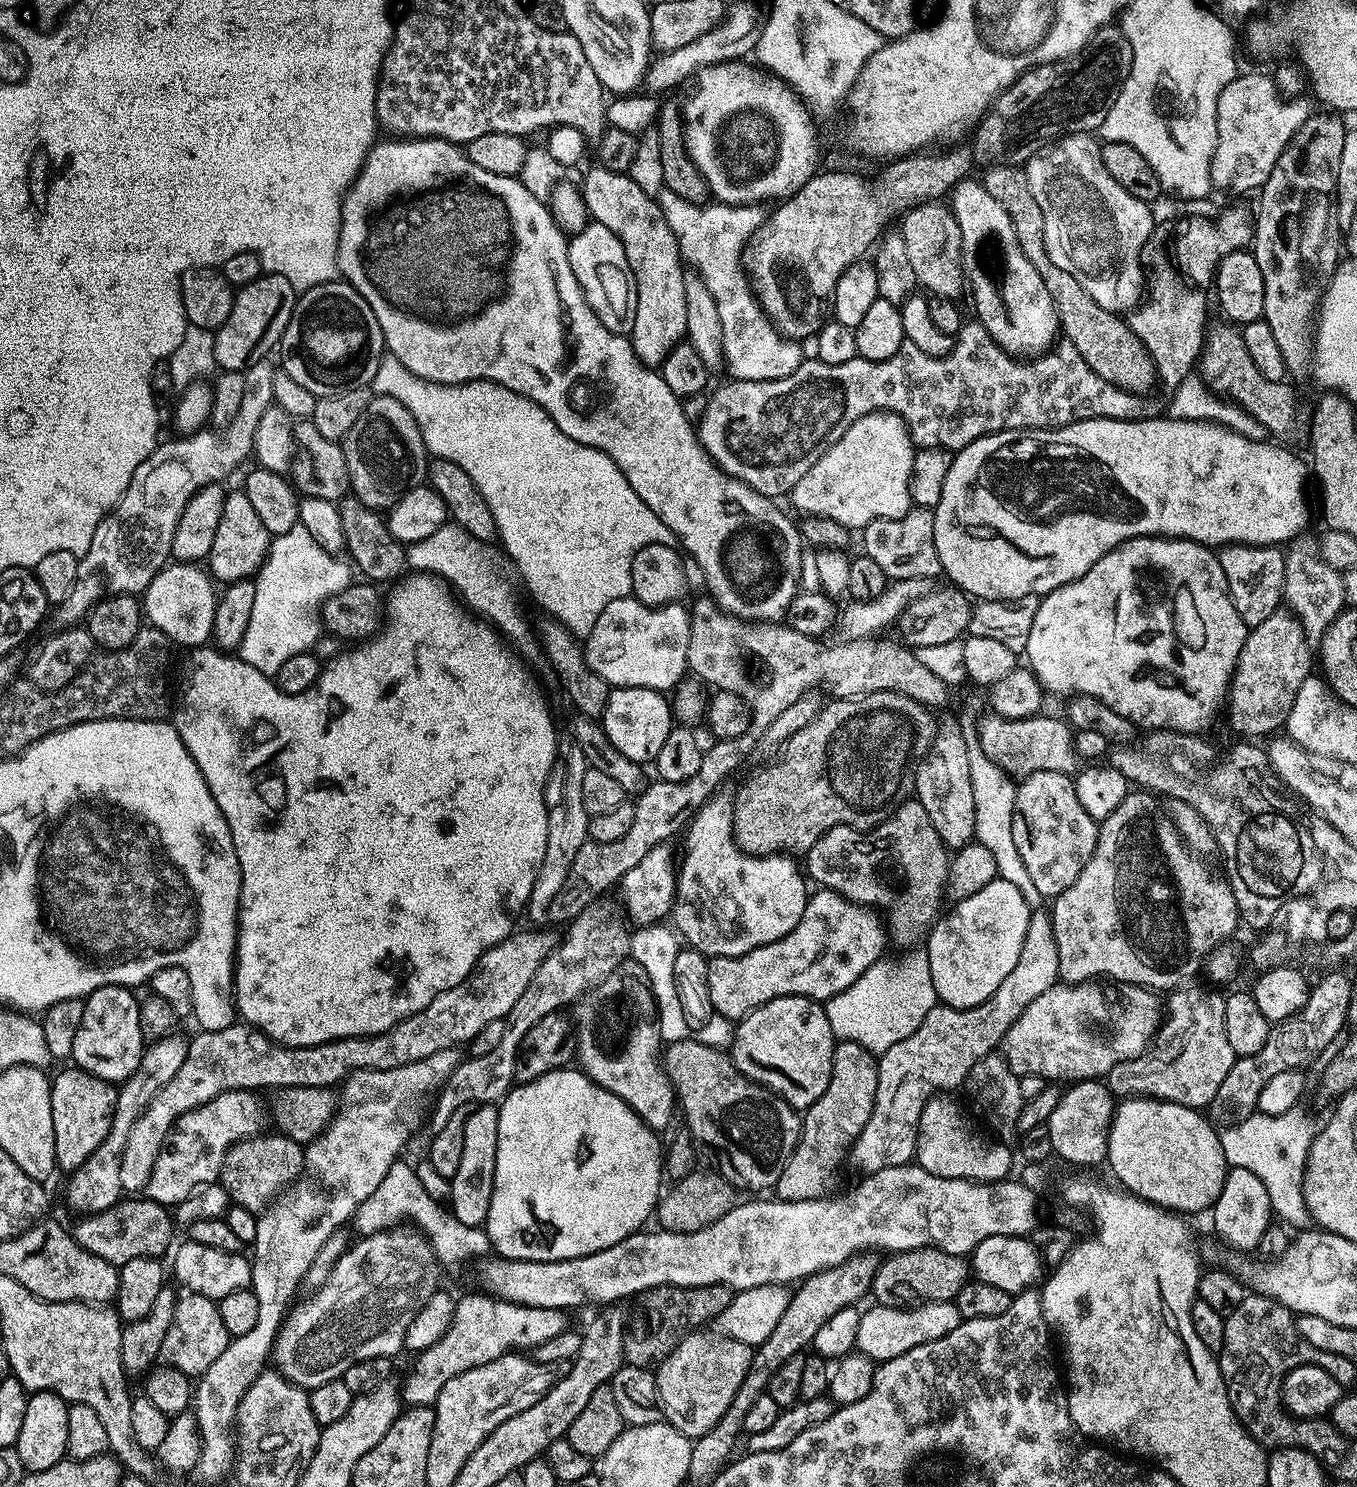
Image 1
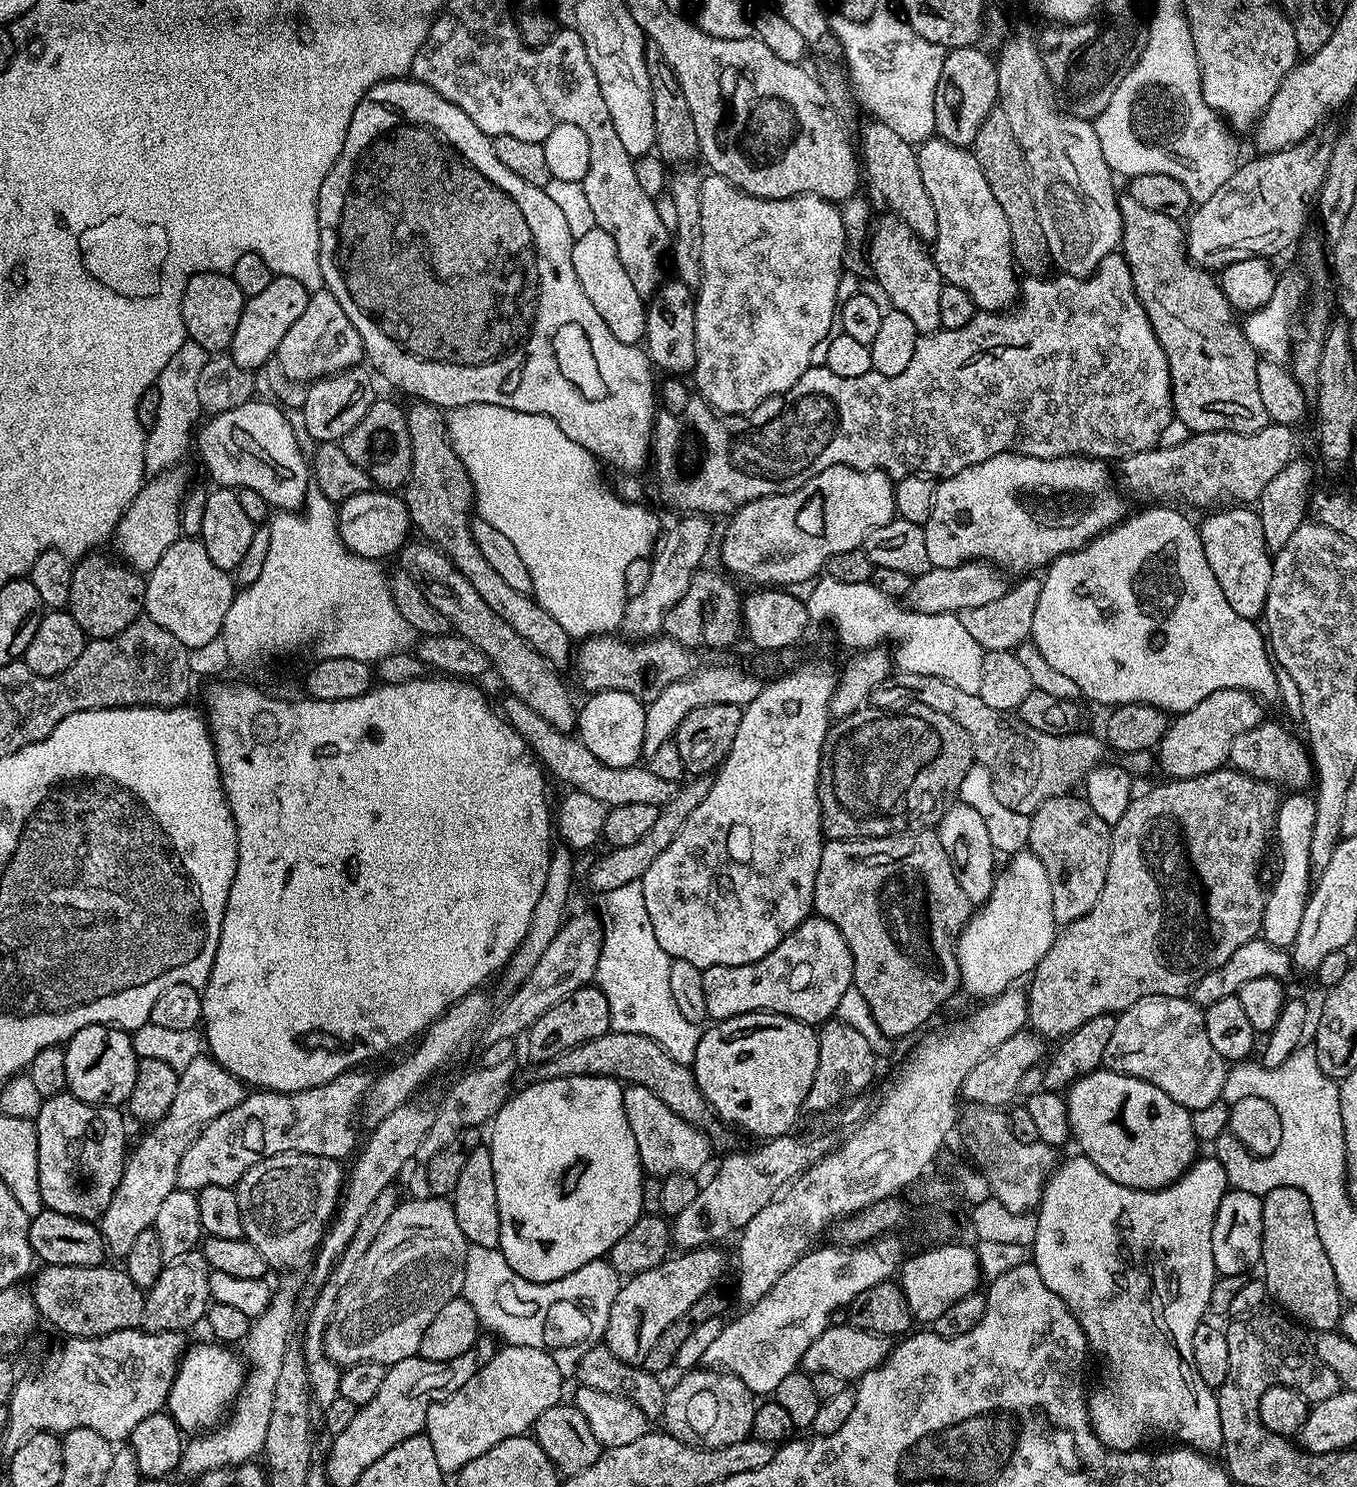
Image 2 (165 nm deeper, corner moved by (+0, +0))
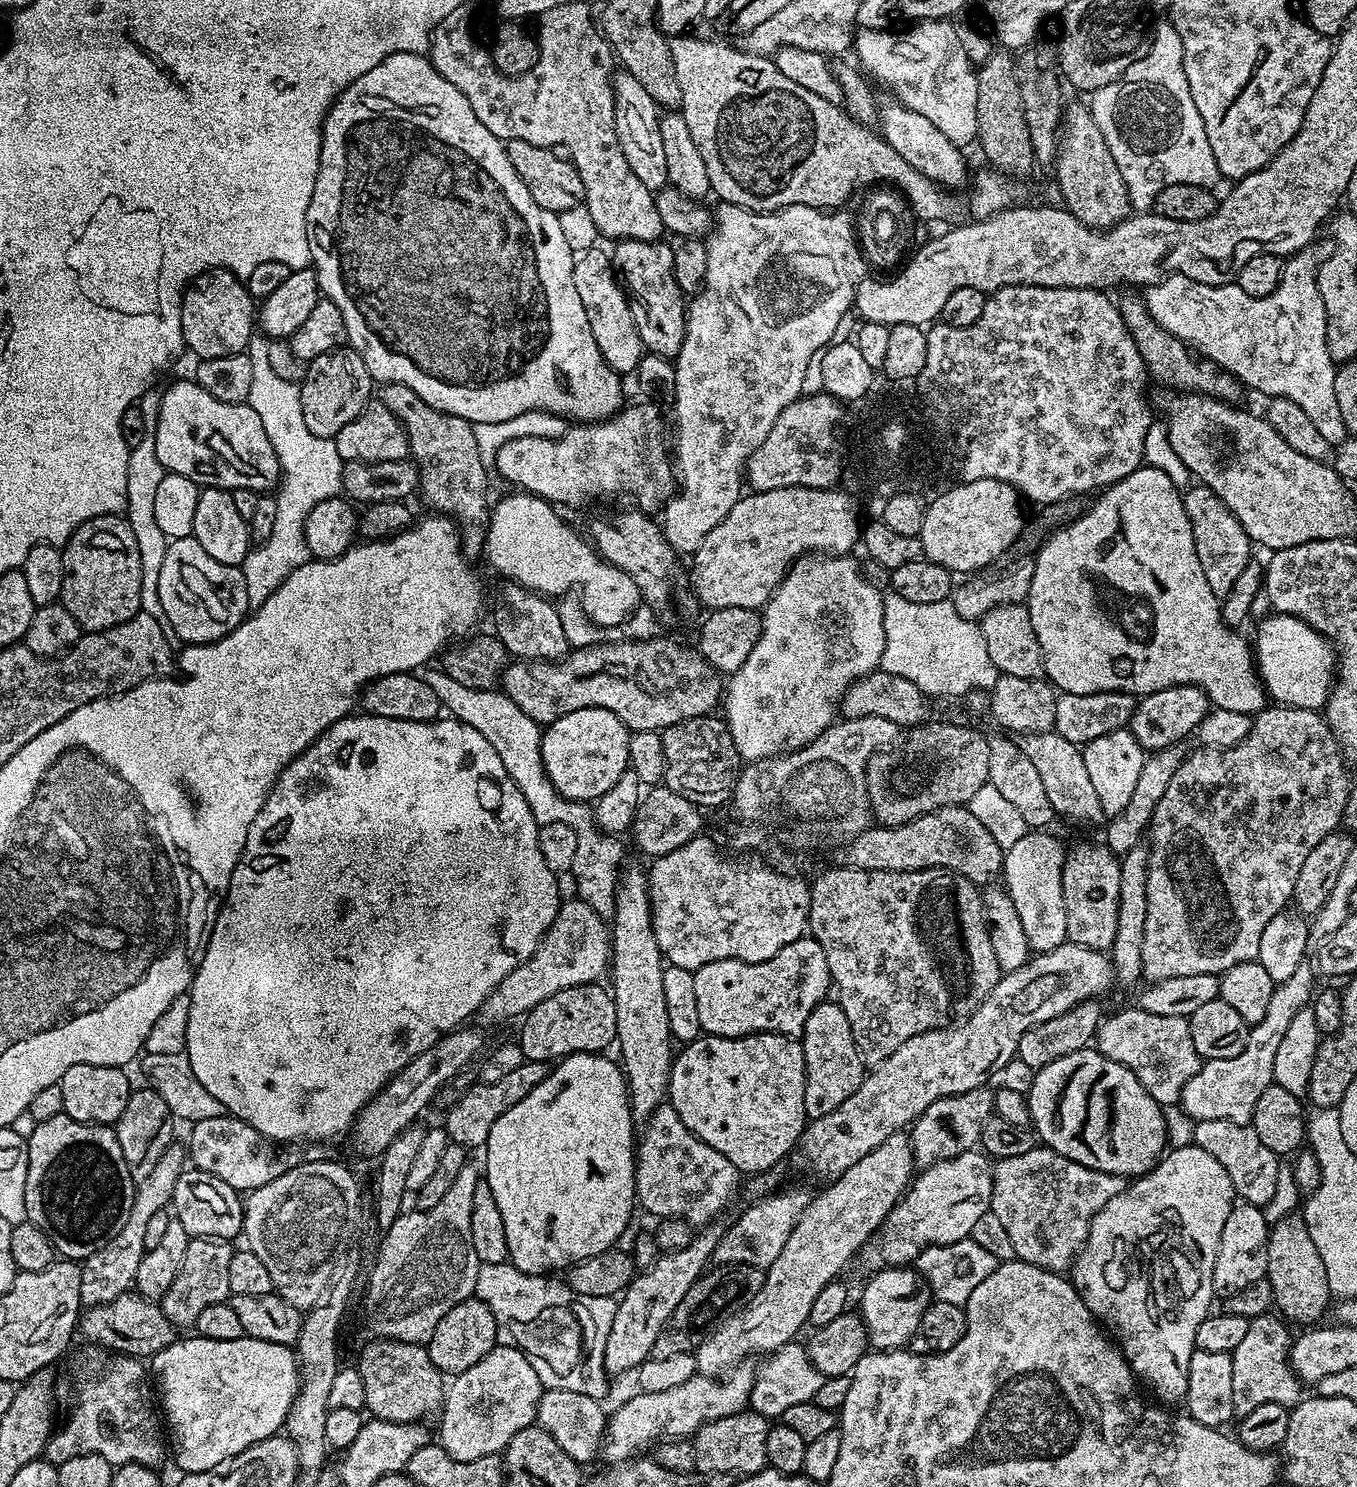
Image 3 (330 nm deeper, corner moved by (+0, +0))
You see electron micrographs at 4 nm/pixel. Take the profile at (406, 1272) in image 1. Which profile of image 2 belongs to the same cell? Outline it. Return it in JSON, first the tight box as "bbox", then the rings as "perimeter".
{"bbox":[324,1198,470,1366],"perimeter":[[[408,1198],[405,1201],[405,1204],[404,1201],[397,1203],[394,1214],[390,1214],[390,1222],[382,1226],[370,1250],[366,1250],[366,1258],[362,1258],[355,1276],[340,1289],[336,1309],[324,1332],[326,1354],[338,1365],[378,1362],[387,1366],[417,1355],[422,1346],[422,1336],[430,1322],[434,1322],[438,1310],[463,1293],[466,1254],[470,1245],[458,1226],[458,1218],[454,1218],[451,1199]]]}

